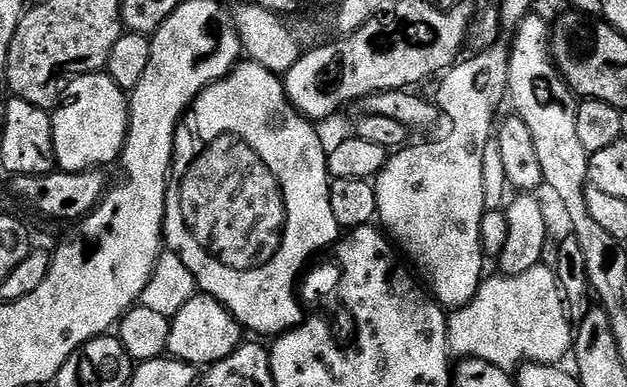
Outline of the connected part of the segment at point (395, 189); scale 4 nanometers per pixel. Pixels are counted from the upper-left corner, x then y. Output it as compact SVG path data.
M493 43L487 49L479 50L475 55L468 55L472 57L465 56L439 78L440 90L434 94L434 100L446 121L452 124L452 130L441 141L432 141L429 145L409 144L401 148L394 159L384 164L382 172L374 178L378 199L376 212L383 232L395 242L399 252L405 258L408 256L416 264L415 272L419 274L422 281L424 276L423 284L427 292L448 311L455 311L470 303L470 299L480 289L481 280L485 276L486 258L480 243L482 215L486 211L484 152L487 149L489 152L493 144L494 126L498 121L496 112L499 111L503 101L505 104L508 97L510 49L507 44L500 44Z

